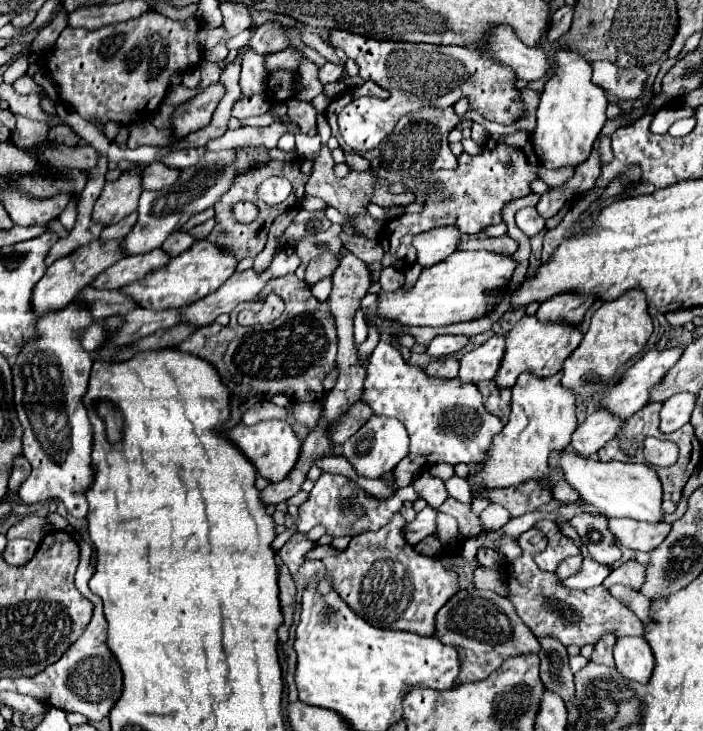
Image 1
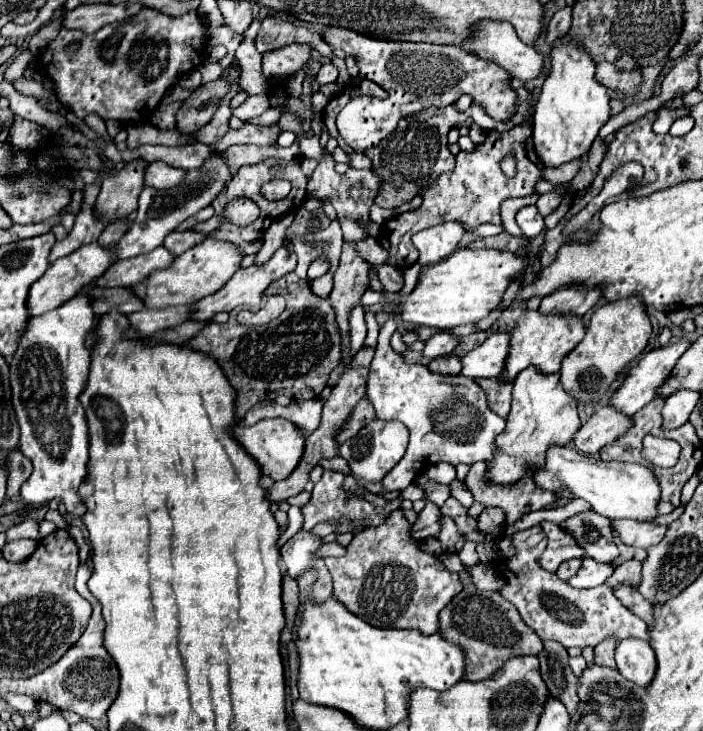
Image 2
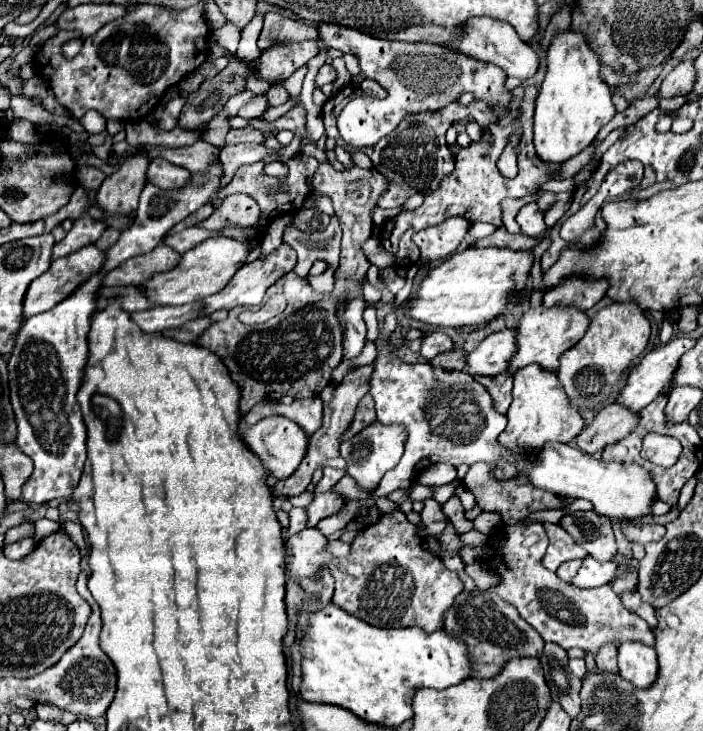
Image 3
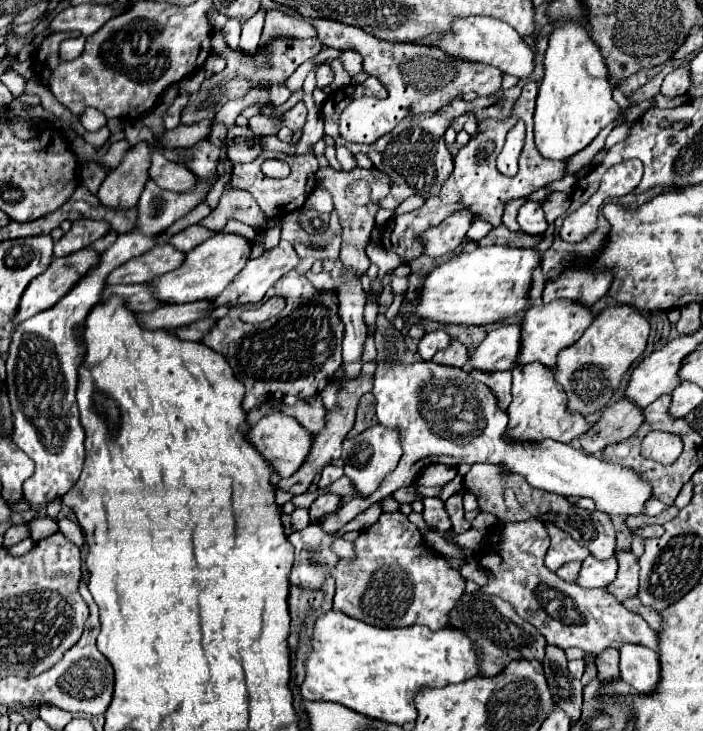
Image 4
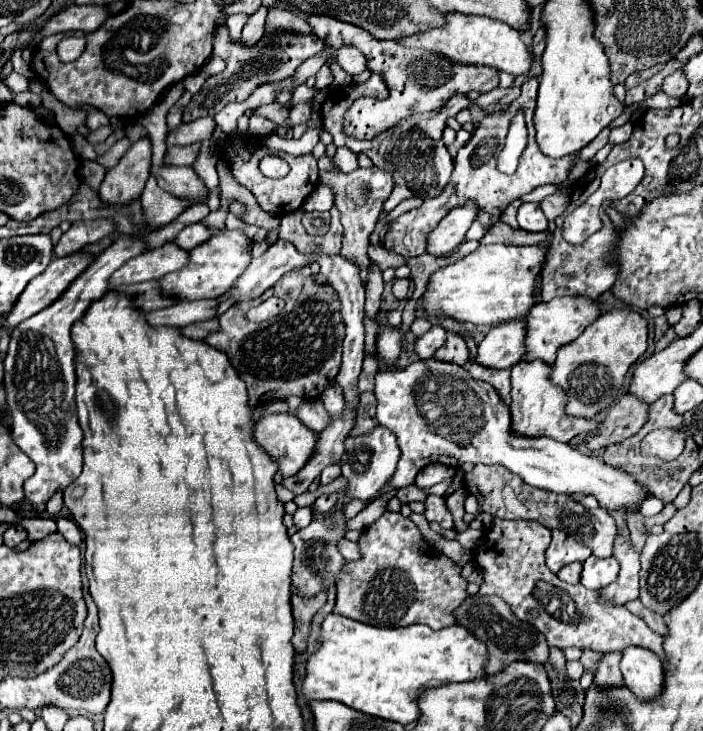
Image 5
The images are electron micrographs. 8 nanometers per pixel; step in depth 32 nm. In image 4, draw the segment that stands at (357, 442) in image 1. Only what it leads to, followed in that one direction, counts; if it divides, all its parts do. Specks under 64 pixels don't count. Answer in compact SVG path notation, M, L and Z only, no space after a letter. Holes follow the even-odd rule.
M376 424L368 428L368 432L362 432L356 438L344 440L342 460L344 460L344 476L352 480L356 494L360 498L368 498L372 492L380 488L382 480L396 468L400 460L400 436L396 436L396 430Z

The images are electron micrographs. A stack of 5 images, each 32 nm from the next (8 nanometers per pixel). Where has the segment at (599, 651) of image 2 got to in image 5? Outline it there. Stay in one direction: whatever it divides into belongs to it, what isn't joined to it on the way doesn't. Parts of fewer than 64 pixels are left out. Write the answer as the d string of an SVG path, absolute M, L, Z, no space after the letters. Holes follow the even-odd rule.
M618 652L604 654L604 660L600 662L600 668L594 676L594 684L600 686L600 688L622 686L624 678L622 678L622 672L620 672L620 660L622 660L622 656Z

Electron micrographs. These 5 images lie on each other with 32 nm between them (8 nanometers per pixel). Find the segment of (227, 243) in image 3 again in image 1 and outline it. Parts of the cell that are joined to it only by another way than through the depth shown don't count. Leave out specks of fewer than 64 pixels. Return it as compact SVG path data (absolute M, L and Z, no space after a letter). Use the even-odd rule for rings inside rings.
M200 240L180 256L172 258L168 266L152 270L144 280L138 280L136 284L128 284L124 292L130 294L144 308L152 308L152 310L184 308L216 292L236 272L236 266L238 266L238 258L232 254L232 250L222 248L210 240Z

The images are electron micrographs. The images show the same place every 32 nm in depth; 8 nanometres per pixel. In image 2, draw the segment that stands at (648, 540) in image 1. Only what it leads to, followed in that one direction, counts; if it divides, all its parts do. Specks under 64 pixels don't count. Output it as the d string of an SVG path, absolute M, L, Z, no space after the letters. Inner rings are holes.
M614 520L612 528L618 530L618 534L622 536L622 542L638 548L648 548L652 544L658 544L666 534L666 526L658 526L652 522L650 524L636 522L636 520Z

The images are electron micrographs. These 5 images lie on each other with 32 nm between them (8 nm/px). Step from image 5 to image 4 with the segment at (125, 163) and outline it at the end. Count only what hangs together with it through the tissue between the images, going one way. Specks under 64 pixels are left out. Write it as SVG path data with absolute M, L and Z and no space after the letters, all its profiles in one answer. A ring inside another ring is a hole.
M134 144L122 162L108 172L104 178L98 198L108 208L132 208L138 204L138 198L148 180L150 168L150 144Z

